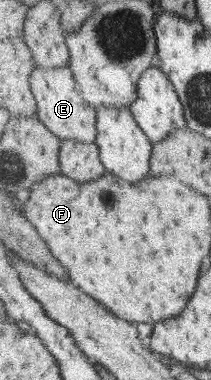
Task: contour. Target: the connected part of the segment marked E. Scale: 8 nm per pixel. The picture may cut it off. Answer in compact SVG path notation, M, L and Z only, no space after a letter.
M36 68L32 76L32 88L38 96L38 116L44 120L44 124L60 137L61 140L76 139L85 143L96 143L97 109L83 96L81 88L78 88L72 70L66 68L50 68L42 70Z

